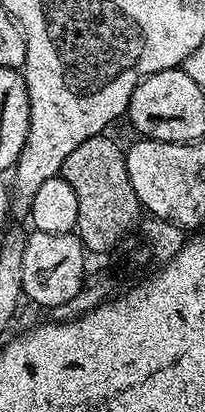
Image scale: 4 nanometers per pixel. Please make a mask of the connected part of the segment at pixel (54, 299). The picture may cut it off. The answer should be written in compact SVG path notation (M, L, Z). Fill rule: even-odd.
M35 231L27 234L22 251L22 287L23 296L36 305L44 305L45 310L67 303L82 287L86 276L84 269L86 250L83 241L75 232L62 235L46 235Z

